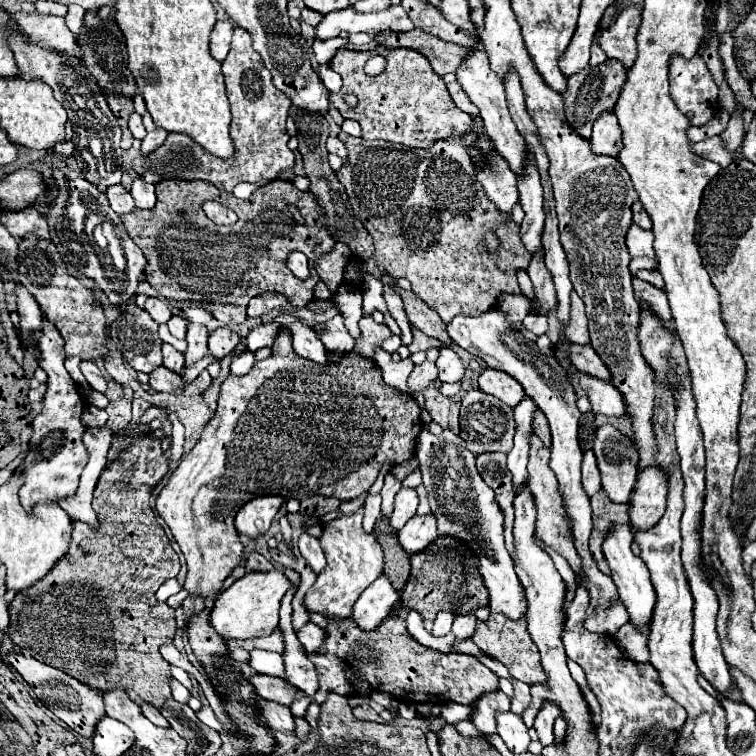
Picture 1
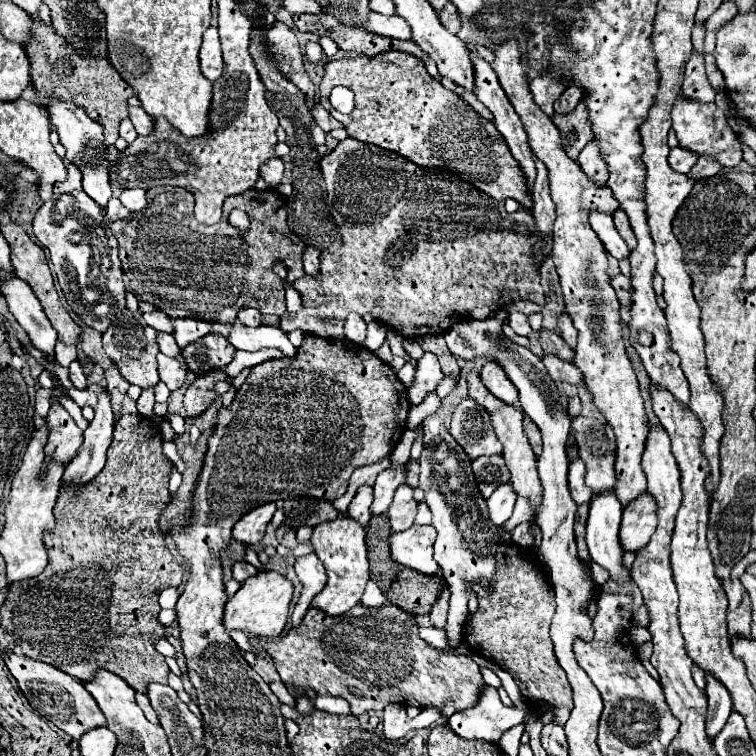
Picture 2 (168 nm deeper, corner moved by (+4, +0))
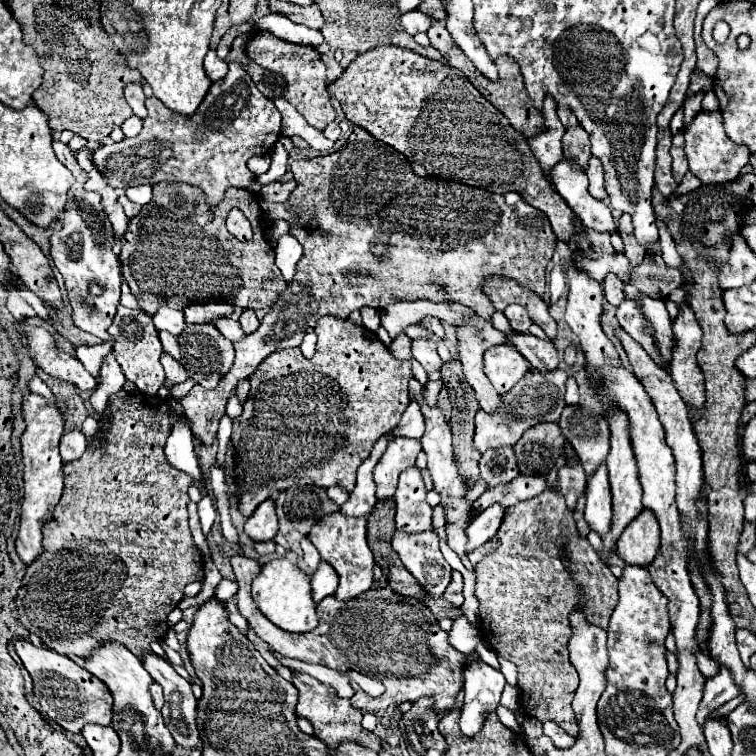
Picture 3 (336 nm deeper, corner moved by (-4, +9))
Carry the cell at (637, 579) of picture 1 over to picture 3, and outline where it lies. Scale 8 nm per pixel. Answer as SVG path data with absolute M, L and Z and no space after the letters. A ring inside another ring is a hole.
M599 466L597 474L589 476L587 482L587 506L585 520L599 536L605 536L613 526L613 502L611 502L611 486L609 474L605 466Z

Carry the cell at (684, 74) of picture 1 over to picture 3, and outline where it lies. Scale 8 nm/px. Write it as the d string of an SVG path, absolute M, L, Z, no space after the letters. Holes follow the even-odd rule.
M701 110L685 128L685 154L689 160L689 170L701 178L703 184L721 184L739 176L739 170L749 162L749 150L745 146L735 144L723 128L721 110L709 112Z

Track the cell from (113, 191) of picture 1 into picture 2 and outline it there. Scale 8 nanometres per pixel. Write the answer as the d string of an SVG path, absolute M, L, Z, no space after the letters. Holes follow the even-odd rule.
M111 197L109 205L107 205L107 209L105 209L107 221L119 221L119 219L123 219L123 217L127 217L127 215L129 215L129 211L121 205L121 201L119 201L117 197Z

